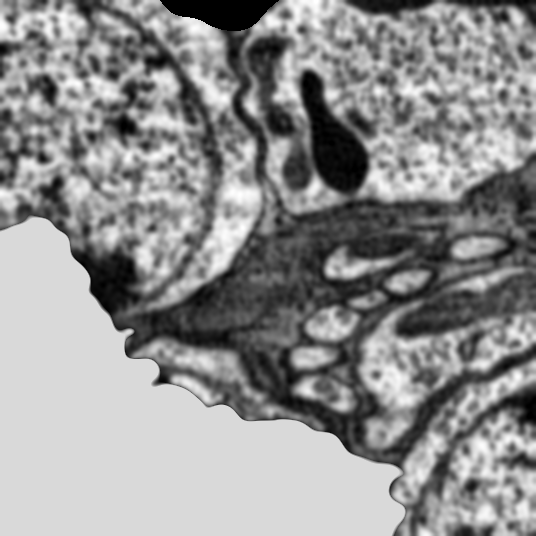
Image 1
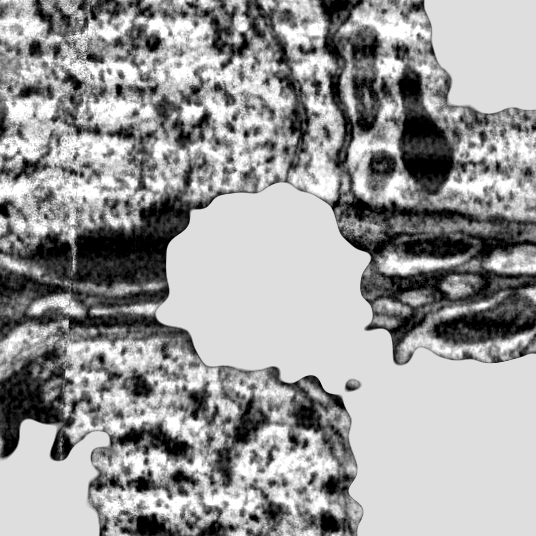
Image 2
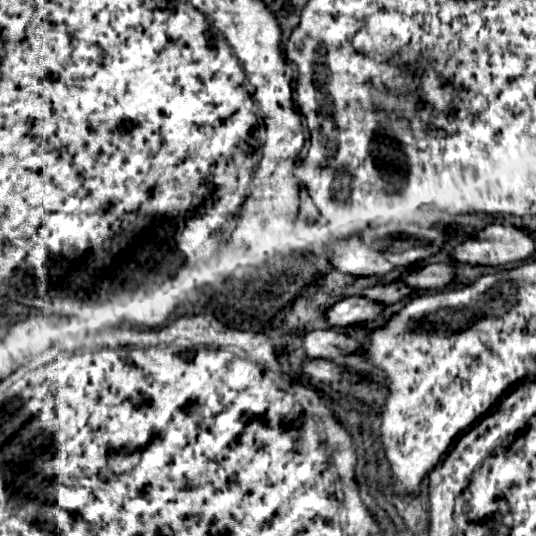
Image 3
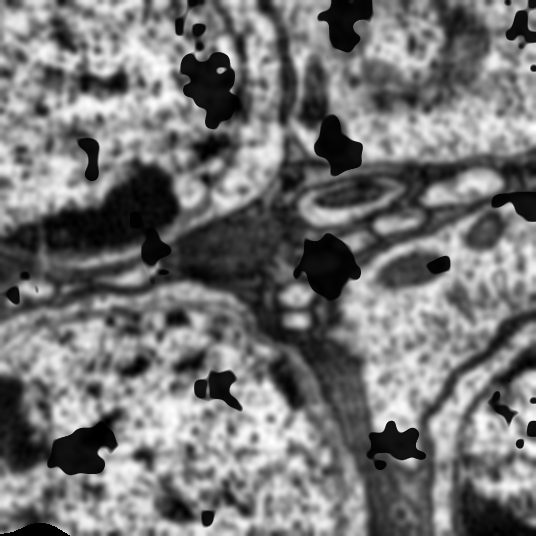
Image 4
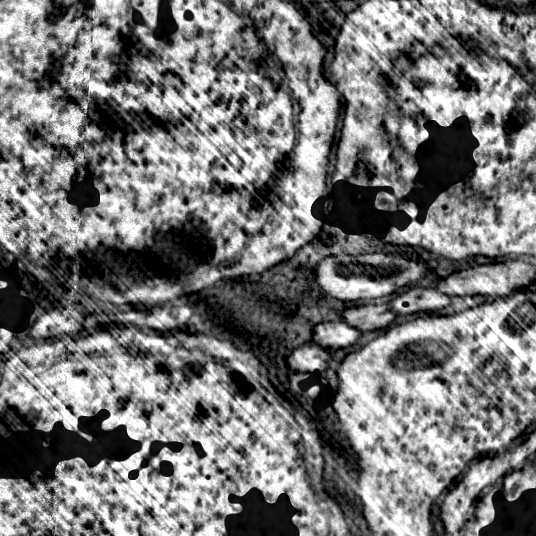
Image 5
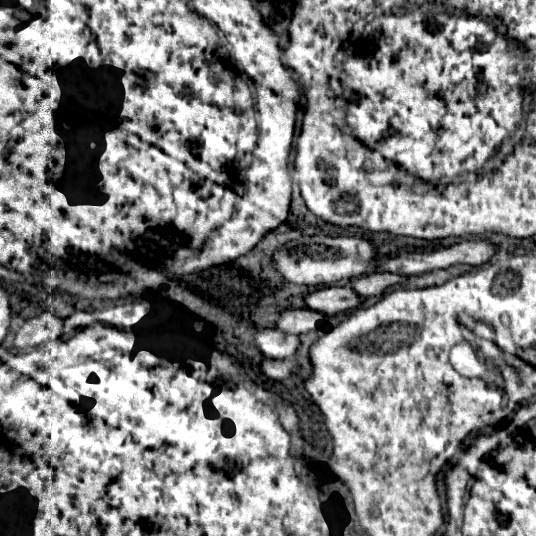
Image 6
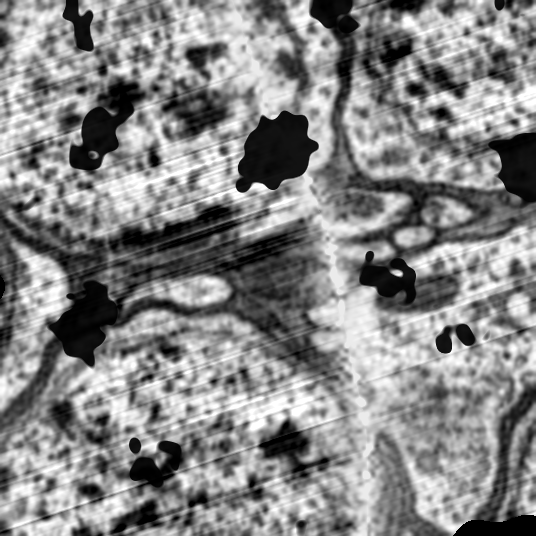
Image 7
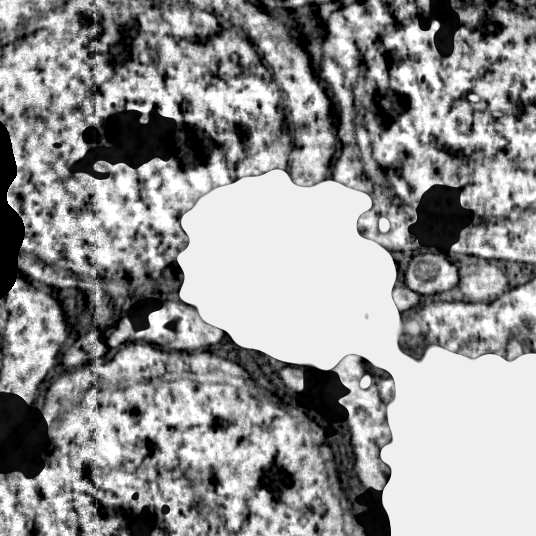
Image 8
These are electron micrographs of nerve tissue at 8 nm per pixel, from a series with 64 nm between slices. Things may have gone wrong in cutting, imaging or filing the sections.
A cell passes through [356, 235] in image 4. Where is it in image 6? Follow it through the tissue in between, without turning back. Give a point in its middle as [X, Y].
[331, 300]

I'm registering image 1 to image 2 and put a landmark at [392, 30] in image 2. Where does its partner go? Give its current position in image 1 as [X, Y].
[287, 43]

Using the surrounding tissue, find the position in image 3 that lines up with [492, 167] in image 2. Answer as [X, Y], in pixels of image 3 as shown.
[456, 163]

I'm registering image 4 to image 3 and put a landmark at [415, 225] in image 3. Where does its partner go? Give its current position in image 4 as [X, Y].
[395, 172]

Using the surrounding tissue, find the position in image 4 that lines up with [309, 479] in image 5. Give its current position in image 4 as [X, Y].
[302, 414]

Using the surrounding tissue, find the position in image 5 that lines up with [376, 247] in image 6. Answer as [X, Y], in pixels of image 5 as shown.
[401, 267]

